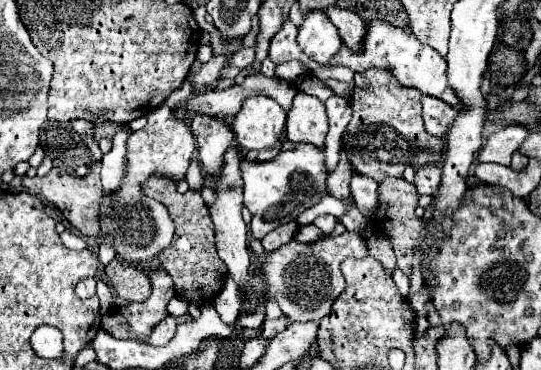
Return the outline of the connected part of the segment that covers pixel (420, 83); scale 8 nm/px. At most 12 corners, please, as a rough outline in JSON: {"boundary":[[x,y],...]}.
{"boundary":[[375,19],[363,53],[343,45],[331,67],[389,69],[405,87],[461,111],[447,63],[415,35]]}

